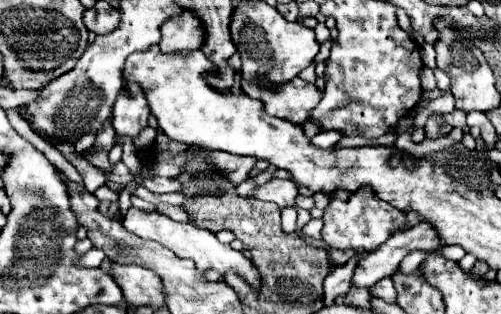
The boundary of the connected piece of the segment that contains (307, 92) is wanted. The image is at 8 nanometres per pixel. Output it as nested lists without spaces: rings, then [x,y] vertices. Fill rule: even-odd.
[[[298,77],[294,81],[274,85],[270,81],[246,81],[242,79],[242,91],[254,99],[264,101],[264,111],[268,115],[288,119],[292,123],[308,121],[308,111],[320,101],[316,85],[306,83]]]

